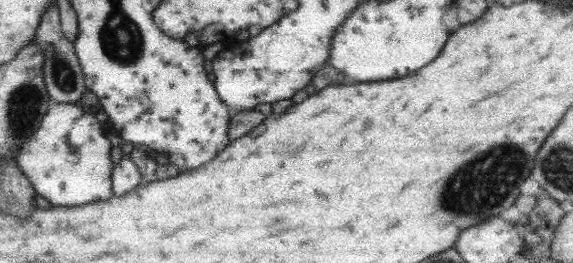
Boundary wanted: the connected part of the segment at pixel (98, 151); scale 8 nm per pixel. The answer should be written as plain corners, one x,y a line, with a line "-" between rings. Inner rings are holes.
49,103
47,113
43,115
37,131
19,146
16,161
31,182
38,195
53,203
53,206
73,208
83,206
93,201
105,201
114,195
112,192
112,169
111,142
105,136
101,128
101,116
93,116
86,113
80,105
69,103

